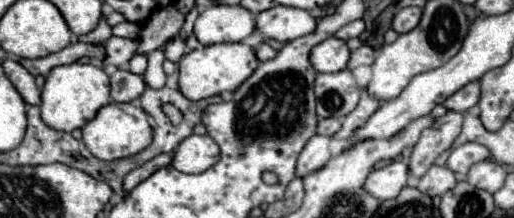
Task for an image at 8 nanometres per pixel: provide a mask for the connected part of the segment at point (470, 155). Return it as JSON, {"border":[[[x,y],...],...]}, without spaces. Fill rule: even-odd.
{"border":[[[467,142],[463,146],[457,146],[453,148],[449,160],[447,160],[447,166],[453,170],[453,172],[461,172],[461,174],[467,174],[467,170],[477,164],[477,162],[483,162],[487,160],[491,154],[487,152],[487,148],[483,148],[481,144],[475,144],[475,142]]]}

